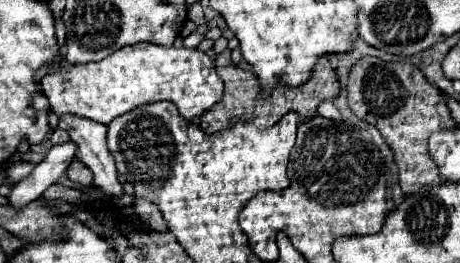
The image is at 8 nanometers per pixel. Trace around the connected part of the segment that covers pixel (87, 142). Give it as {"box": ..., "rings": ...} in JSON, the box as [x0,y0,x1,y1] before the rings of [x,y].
{"box":[60,115,124,197],"rings":[[[60,115],[60,129],[66,129],[78,145],[78,159],[94,173],[94,185],[112,197],[122,197],[124,187],[118,181],[114,159],[106,147],[106,125],[78,115]]]}

